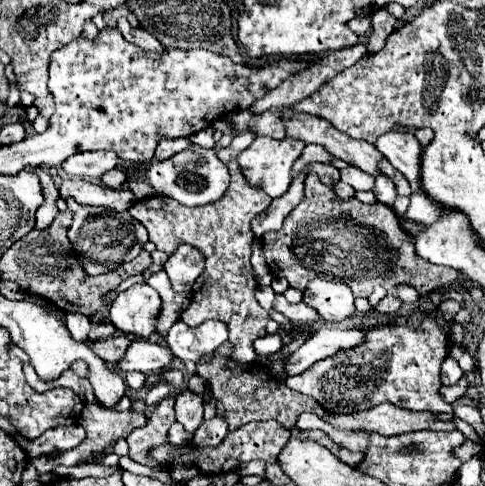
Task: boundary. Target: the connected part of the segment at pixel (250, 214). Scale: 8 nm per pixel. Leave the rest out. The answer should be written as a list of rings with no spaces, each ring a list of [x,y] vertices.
[[[243,131],[233,137],[229,147],[217,151],[217,157],[225,163],[231,175],[229,187],[221,199],[199,207],[185,207],[171,197],[155,195],[143,201],[135,201],[133,207],[129,209],[131,217],[137,219],[141,225],[145,225],[145,229],[149,231],[149,241],[153,241],[159,251],[171,255],[177,249],[177,245],[191,243],[205,255],[205,269],[195,281],[193,299],[183,315],[183,321],[189,327],[197,327],[207,319],[223,321],[229,330],[228,341],[233,345],[233,351],[227,357],[237,363],[257,361],[257,355],[253,351],[253,341],[267,335],[265,325],[269,321],[267,311],[255,299],[257,281],[253,267],[249,263],[251,243],[253,243],[249,223],[253,217],[257,217],[261,211],[269,207],[271,197],[267,197],[267,193],[263,193],[261,189],[251,189],[247,181],[243,181],[239,173],[239,165],[235,165],[235,157],[243,149],[247,149],[253,139],[255,133]]]

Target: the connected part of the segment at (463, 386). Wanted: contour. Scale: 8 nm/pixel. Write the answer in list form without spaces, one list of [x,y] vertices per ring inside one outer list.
[[[463,375],[455,385],[449,385],[449,387],[443,385],[443,387],[439,389],[439,393],[441,393],[441,397],[443,397],[447,403],[455,403],[459,397],[465,395],[467,387],[469,387],[469,381],[467,381],[467,377]]]

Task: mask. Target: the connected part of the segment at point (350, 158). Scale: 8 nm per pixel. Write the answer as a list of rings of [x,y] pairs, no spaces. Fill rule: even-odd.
[[[285,109],[285,127],[287,127],[287,133],[289,133],[291,137],[295,137],[295,139],[299,139],[299,141],[303,141],[303,143],[323,145],[333,157],[343,159],[345,163],[349,163],[349,165],[361,169],[361,171],[367,173],[367,175],[373,175],[373,177],[381,175],[381,171],[379,171],[379,161],[383,159],[383,155],[375,149],[375,145],[371,145],[371,143],[367,143],[367,141],[351,139],[351,137],[347,137],[345,133],[339,133],[328,121],[313,115],[305,115],[305,113],[289,113],[289,111]]]

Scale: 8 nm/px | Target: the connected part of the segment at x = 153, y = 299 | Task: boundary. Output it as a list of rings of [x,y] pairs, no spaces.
[[[135,285],[115,297],[109,317],[119,331],[147,339],[155,331],[155,313],[159,295],[147,285]]]

